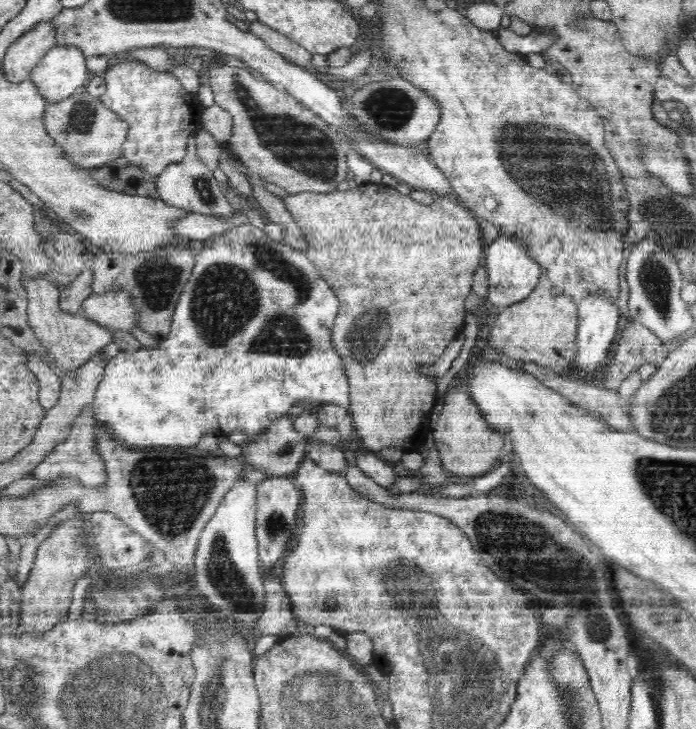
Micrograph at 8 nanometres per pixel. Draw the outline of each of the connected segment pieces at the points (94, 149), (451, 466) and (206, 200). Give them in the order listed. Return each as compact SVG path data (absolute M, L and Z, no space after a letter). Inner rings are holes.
M83 87L60 103L48 103L43 120L46 131L55 140L56 145L64 149L70 162L83 169L100 168L104 164L112 165L116 158L123 156L123 144L129 124L114 111L106 108L98 97L86 92Z
M450 386L444 396L444 408L434 430L434 443L438 448L442 466L452 474L453 478L459 476L474 478L474 476L486 474L486 470L492 470L494 462L498 460L504 448L504 444L500 444L500 440L496 440L492 432L488 432L488 428L491 427L484 422L484 417L481 416L476 405L472 404L472 397L466 396L466 392L468 392L466 387L456 389ZM490 454L496 454L496 456L490 456Z
M188 154L184 160L164 168L164 172L155 178L155 183L159 198L173 208L183 208L190 213L221 216L221 218L236 215L237 210L224 197L213 172L208 170L197 154Z

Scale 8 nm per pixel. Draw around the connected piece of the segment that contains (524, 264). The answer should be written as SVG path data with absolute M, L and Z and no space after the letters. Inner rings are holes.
M500 232L499 236L488 245L486 252L485 269L489 278L489 289L487 294L488 302L495 307L508 307L512 304L520 303L524 298L530 296L530 292L535 290L542 268L524 251L523 246L512 240L510 236Z

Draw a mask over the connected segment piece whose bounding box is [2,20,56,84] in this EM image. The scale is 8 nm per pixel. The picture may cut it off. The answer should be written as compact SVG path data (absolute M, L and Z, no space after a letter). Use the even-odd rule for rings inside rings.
M51 20L40 22L8 47L3 58L4 76L14 84L28 80L34 66L52 47L56 47L56 29Z

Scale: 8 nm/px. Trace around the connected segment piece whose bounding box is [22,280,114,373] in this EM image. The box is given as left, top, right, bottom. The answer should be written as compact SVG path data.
M22 280L22 285L27 292L28 324L41 346L46 348L45 358L60 372L76 372L76 368L83 367L92 356L114 340L114 335L107 328L86 320L77 313L62 311L58 303L60 292L54 284L48 283L47 280Z

